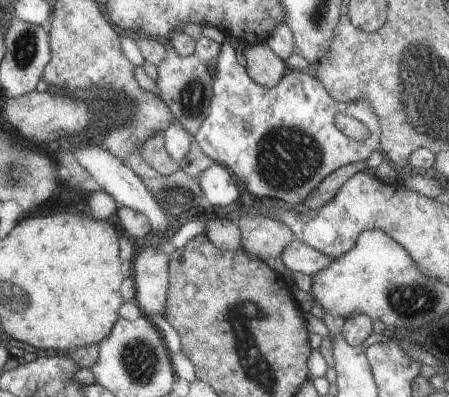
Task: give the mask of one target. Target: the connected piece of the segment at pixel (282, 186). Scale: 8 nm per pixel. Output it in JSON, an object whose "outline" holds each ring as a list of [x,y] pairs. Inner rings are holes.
{"outline":[[[228,41],[222,43],[221,48],[208,117],[200,123],[193,140],[212,161],[230,168],[248,193],[260,198],[282,199],[300,209],[308,195],[332,171],[364,162],[374,151],[381,152],[380,123],[370,103],[340,103],[332,99],[315,76],[297,70],[284,75],[277,87],[263,87],[238,63],[239,53]],[[336,113],[350,115],[364,123],[370,135],[364,141],[353,141],[336,127]]]}

